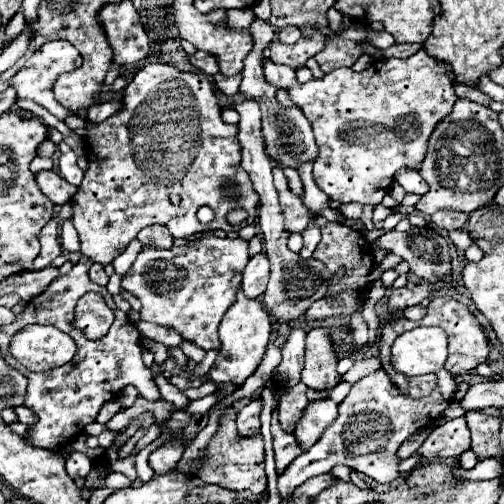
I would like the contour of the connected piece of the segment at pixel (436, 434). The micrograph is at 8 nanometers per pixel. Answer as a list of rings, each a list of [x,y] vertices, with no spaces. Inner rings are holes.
[[[449,420],[437,426],[427,440],[421,444],[421,456],[435,460],[435,458],[453,458],[461,456],[465,450],[471,448],[471,434],[467,432],[465,420]]]

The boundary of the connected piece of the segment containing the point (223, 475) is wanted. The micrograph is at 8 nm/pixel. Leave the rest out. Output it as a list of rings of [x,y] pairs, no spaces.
[[[227,410],[219,424],[221,428],[217,434],[209,440],[207,452],[205,452],[205,462],[201,470],[197,470],[197,476],[207,482],[207,484],[217,484],[221,488],[233,490],[233,492],[243,492],[249,490],[253,494],[261,494],[267,488],[267,476],[265,476],[265,466],[263,466],[263,440],[261,436],[255,438],[241,438],[235,428],[235,410]]]

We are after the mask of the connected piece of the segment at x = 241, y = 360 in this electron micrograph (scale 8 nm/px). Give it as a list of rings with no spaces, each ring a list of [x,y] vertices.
[[[239,288],[237,300],[227,310],[227,314],[223,316],[221,326],[219,326],[219,340],[221,340],[223,350],[209,370],[211,380],[213,382],[233,382],[235,386],[243,384],[245,378],[249,378],[255,372],[255,368],[259,366],[259,362],[265,354],[265,348],[267,348],[269,332],[271,332],[271,316],[263,308],[263,302],[257,298],[255,300],[247,298],[243,294],[243,290]]]

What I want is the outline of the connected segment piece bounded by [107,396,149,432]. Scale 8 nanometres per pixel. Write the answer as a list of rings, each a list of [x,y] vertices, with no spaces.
[[[139,396],[139,398],[137,398],[137,402],[135,402],[131,408],[125,408],[125,410],[121,410],[119,414],[115,414],[115,416],[107,422],[107,428],[111,428],[111,430],[119,432],[119,430],[127,428],[133,420],[137,420],[143,412],[149,412],[149,410],[147,410],[147,400]]]

